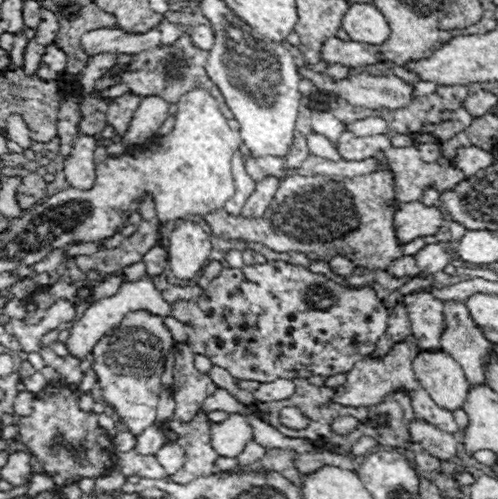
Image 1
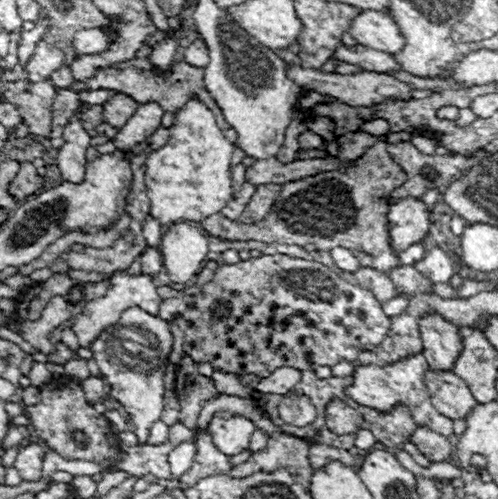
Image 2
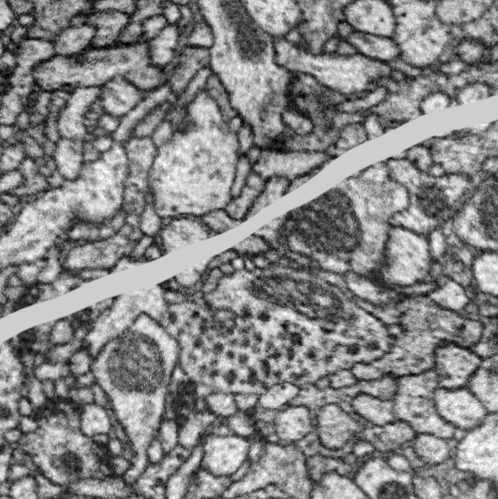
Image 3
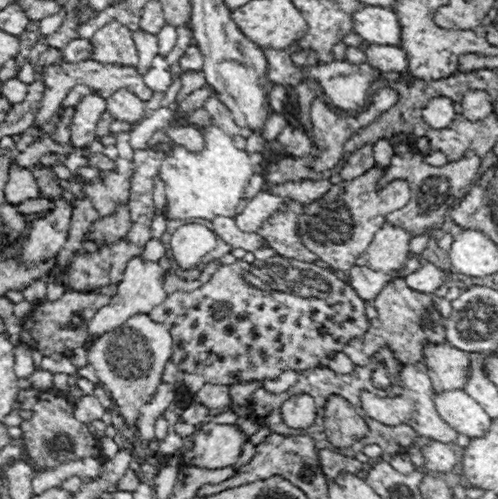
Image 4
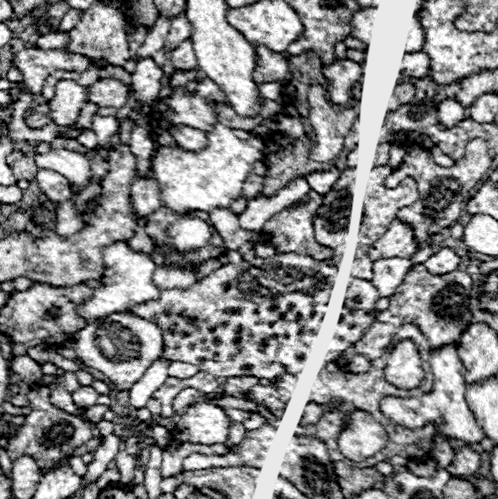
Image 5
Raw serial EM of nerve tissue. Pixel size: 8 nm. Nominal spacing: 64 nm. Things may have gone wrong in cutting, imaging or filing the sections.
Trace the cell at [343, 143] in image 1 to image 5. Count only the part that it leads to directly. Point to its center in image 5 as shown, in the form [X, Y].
[380, 155]

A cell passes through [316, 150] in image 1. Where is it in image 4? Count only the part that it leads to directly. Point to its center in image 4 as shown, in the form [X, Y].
[295, 143]

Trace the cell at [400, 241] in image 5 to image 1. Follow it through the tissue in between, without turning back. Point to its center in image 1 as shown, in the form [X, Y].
[415, 221]

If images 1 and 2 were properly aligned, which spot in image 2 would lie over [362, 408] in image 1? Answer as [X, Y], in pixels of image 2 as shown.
[363, 404]

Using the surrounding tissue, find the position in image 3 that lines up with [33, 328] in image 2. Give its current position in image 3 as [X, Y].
[40, 347]

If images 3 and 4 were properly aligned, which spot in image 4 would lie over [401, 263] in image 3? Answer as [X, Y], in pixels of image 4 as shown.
[389, 249]

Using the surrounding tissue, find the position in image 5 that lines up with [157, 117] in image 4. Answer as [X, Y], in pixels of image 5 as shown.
[144, 107]

